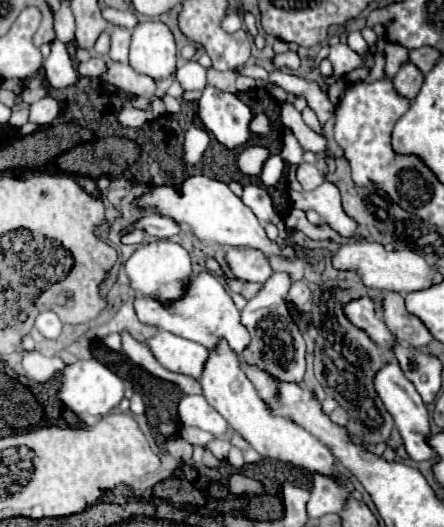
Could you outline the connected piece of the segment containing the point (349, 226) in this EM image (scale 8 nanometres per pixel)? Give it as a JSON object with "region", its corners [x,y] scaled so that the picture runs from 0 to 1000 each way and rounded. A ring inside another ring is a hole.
{"region":[[[730,340],[730,347],[707,362],[653,361],[649,374],[660,393],[685,400],[698,400],[698,397],[712,400],[730,416],[730,423],[743,427],[766,450],[775,454],[802,450],[806,423],[775,404],[766,385],[766,362],[752,347],[739,347]]]}

